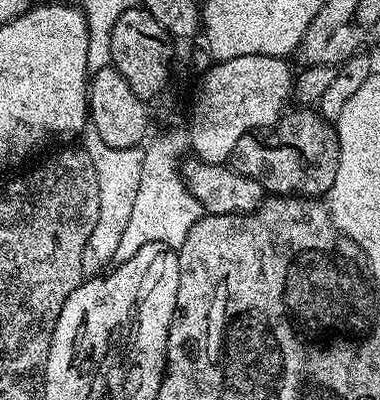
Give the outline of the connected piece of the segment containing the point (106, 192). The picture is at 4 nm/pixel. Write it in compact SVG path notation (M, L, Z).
M90 127L83 130L81 145L93 159L93 167L97 167L97 187L101 199L101 207L97 211L97 224L89 234L89 240L85 242L85 251L81 251L83 275L84 278L88 278L100 276L113 262L121 235L124 234L132 216L133 203L137 200L144 150L139 147L109 147L109 143L102 141L101 135L97 135L97 131Z

